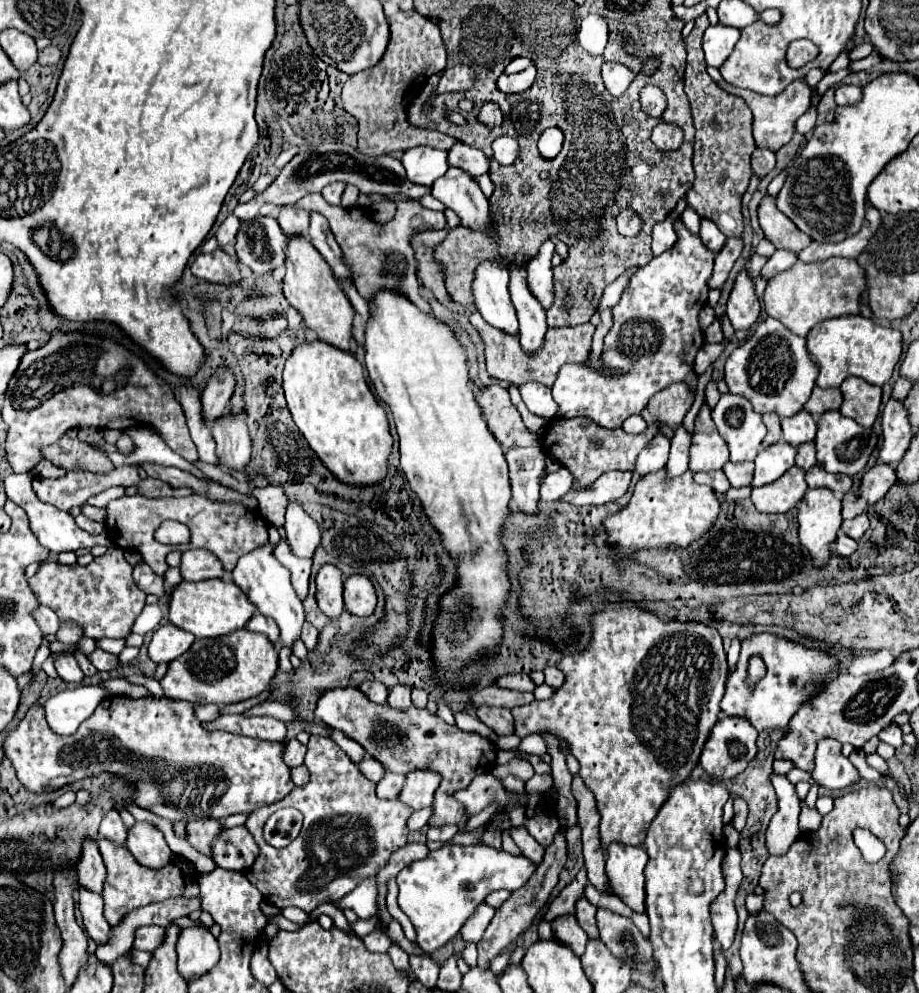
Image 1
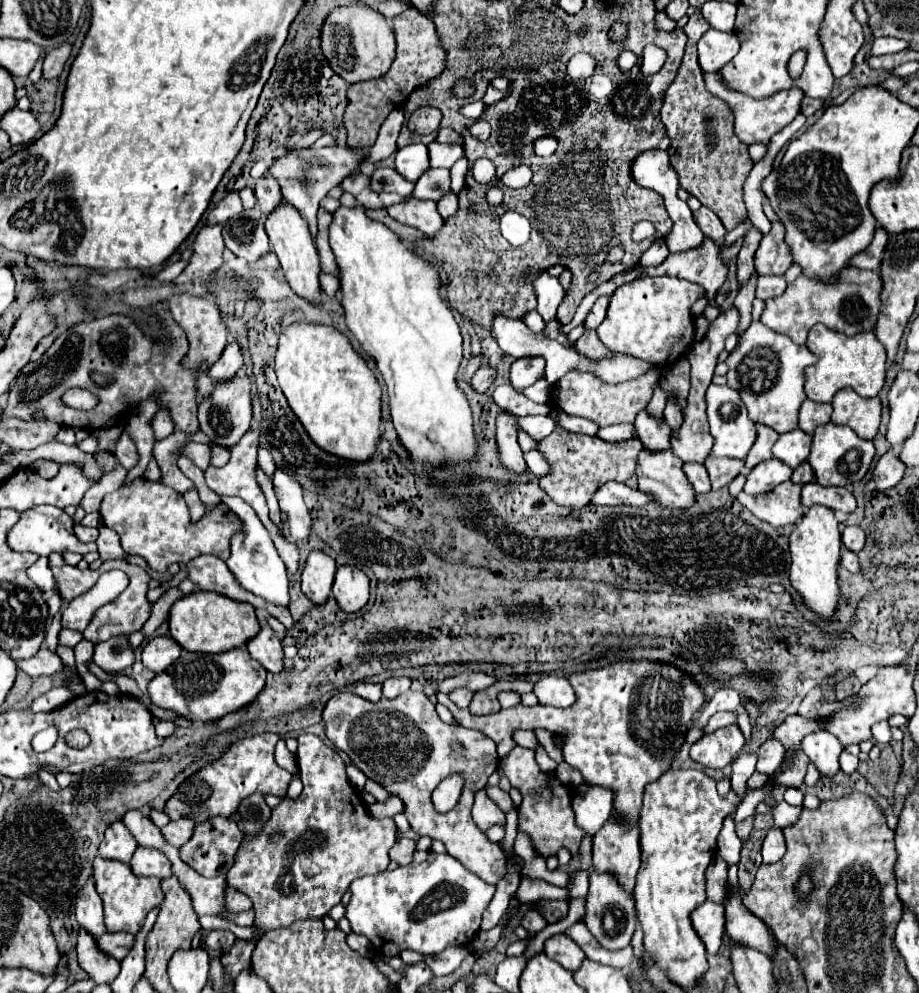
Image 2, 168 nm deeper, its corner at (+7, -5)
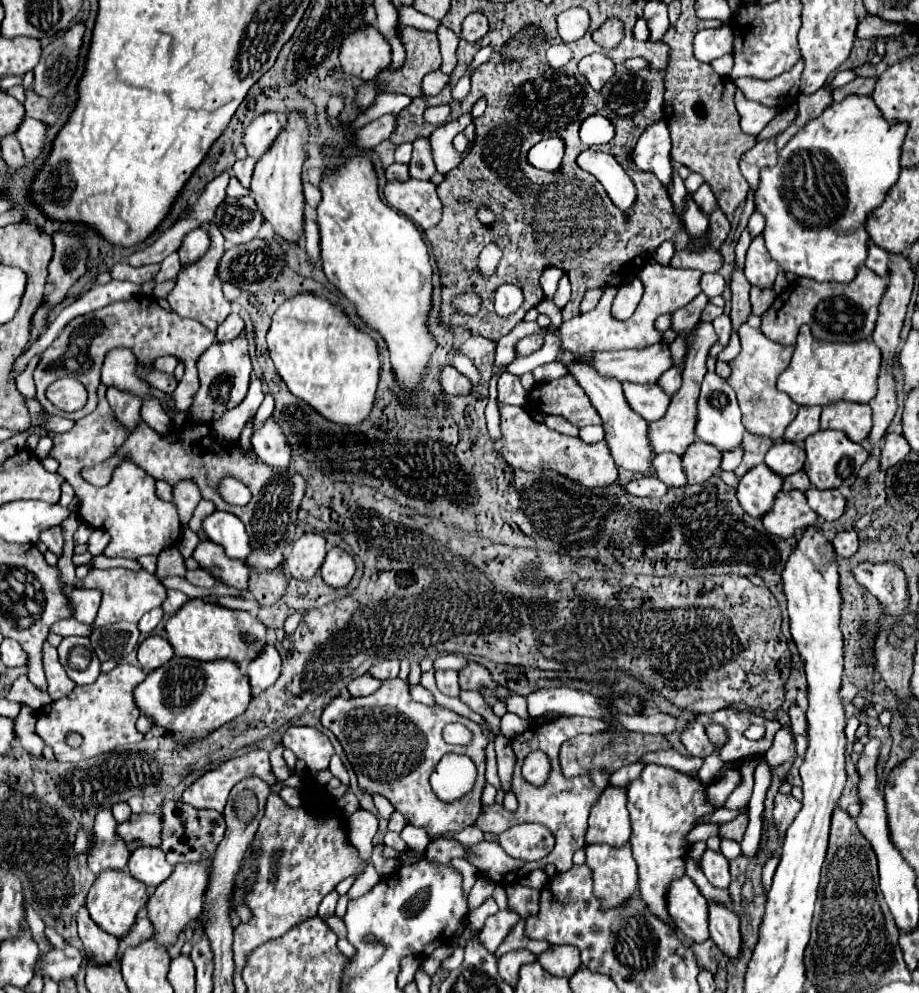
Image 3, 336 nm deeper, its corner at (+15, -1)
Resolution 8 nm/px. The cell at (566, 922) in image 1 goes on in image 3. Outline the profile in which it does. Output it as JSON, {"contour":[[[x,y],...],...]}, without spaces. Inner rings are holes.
{"contour":[[[550,946],[538,962],[554,976],[572,976],[580,966],[580,952],[574,946]]]}

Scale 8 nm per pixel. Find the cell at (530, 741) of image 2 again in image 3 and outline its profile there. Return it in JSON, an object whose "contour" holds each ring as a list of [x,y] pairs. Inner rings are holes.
{"contour":[[[460,692],[460,700],[466,702],[468,706],[472,706],[472,710],[476,710],[490,724],[490,728],[492,728],[492,732],[496,736],[502,736],[502,732],[500,732],[500,718],[492,712],[492,708],[486,704],[486,700],[480,694],[476,694],[476,692]]]}

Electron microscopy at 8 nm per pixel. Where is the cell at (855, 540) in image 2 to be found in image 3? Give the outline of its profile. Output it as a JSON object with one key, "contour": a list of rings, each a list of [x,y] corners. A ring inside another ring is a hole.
{"contour":[[[850,530],[850,532],[838,532],[836,538],[832,540],[832,544],[834,544],[834,550],[836,550],[838,556],[850,558],[858,550],[858,534],[854,530]]]}

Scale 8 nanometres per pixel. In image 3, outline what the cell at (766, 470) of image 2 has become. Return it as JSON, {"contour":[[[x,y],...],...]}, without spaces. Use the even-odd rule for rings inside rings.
{"contour":[[[760,464],[748,470],[738,484],[736,496],[742,504],[742,508],[750,514],[760,518],[772,508],[776,492],[782,488],[782,478],[778,474],[772,474],[768,466]]]}

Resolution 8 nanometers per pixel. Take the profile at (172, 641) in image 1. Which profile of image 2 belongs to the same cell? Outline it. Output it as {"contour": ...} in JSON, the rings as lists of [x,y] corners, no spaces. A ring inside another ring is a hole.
{"contour":[[[156,636],[152,638],[144,650],[142,650],[142,662],[148,670],[164,672],[170,664],[174,664],[180,656],[180,646],[176,646],[176,642],[172,642],[170,636]]]}

